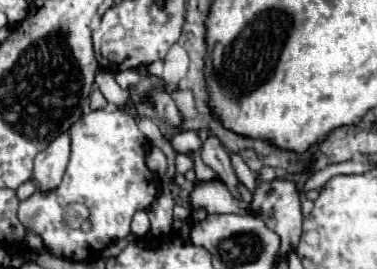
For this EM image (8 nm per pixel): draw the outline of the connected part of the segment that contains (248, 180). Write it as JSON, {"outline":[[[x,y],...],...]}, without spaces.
{"outline":[[[231,153],[229,157],[231,157],[231,165],[233,165],[233,169],[235,169],[239,181],[241,181],[249,191],[253,191],[253,189],[255,189],[255,179],[257,179],[257,175],[245,165],[245,161],[241,159],[239,153]]]}

